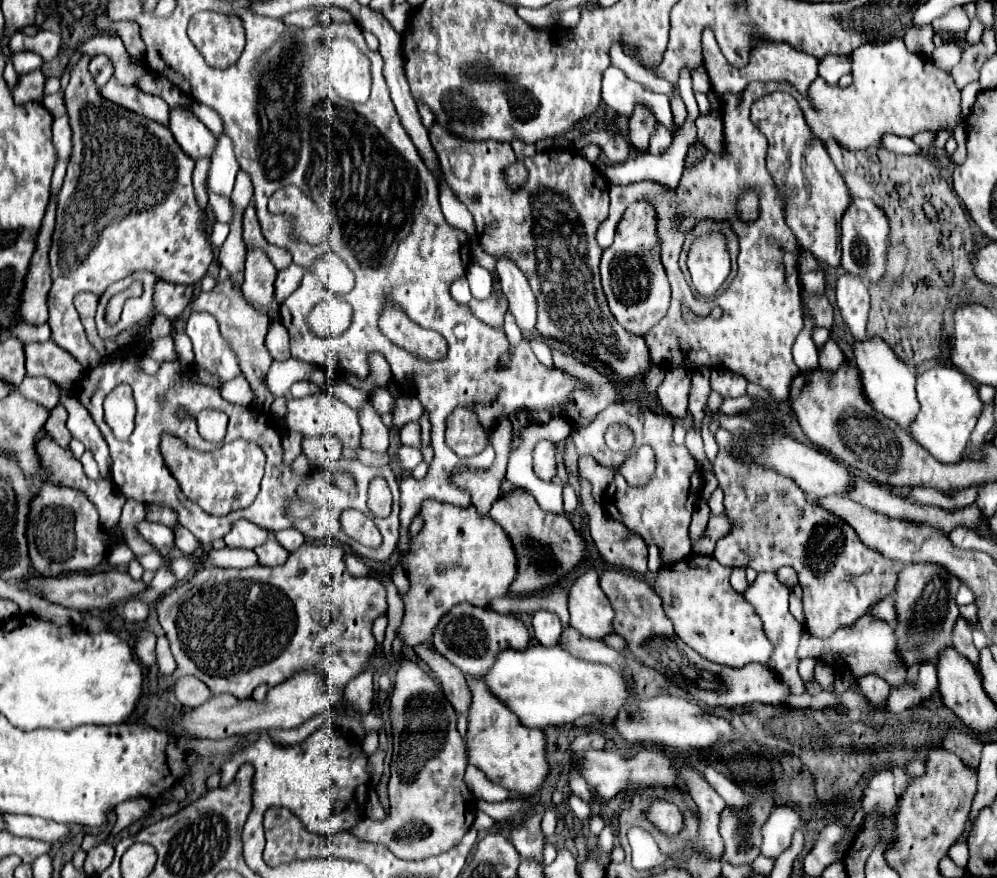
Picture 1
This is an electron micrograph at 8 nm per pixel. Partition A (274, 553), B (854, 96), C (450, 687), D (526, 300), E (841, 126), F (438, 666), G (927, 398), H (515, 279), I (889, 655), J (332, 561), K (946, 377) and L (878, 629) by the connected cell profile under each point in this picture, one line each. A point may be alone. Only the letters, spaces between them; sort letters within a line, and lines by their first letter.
A
B E
C F
D H
G K
I L
J

